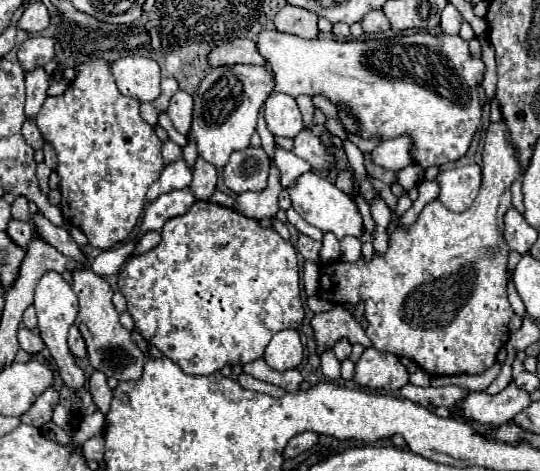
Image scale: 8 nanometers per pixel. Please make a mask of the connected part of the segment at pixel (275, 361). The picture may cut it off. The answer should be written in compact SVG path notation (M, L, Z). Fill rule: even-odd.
M294 329L278 331L270 339L264 351L264 361L276 371L288 371L298 367L302 357L304 357L304 349L300 343L300 335Z

